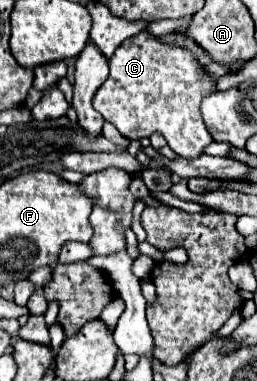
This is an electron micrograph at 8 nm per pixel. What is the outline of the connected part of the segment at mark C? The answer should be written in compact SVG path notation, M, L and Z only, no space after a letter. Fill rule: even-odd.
M152 32L126 38L108 60L110 74L94 94L94 108L112 122L122 136L162 134L168 146L182 158L198 158L212 144L212 136L202 120L200 104L216 92L218 78L200 66L194 54L178 44L164 42Z

